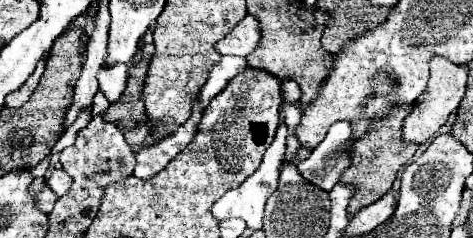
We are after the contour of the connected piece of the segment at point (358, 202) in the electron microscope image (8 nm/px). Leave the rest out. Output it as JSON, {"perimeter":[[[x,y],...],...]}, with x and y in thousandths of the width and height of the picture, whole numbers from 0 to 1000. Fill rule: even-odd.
{"perimeter":[[[869,441],[831,458],[814,500],[801,500],[793,525],[784,525],[784,550],[767,584],[759,584],[742,626],[742,702],[725,718],[725,735],[717,744],[717,769],[734,769],[751,786],[751,819],[742,828],[742,853],[734,870],[738,903],[755,895],[763,870],[776,870],[793,853],[801,828],[810,828],[827,794],[844,710],[852,710],[873,668],[886,609],[848,592],[848,517],[852,492],[865,483],[865,466]]]}

